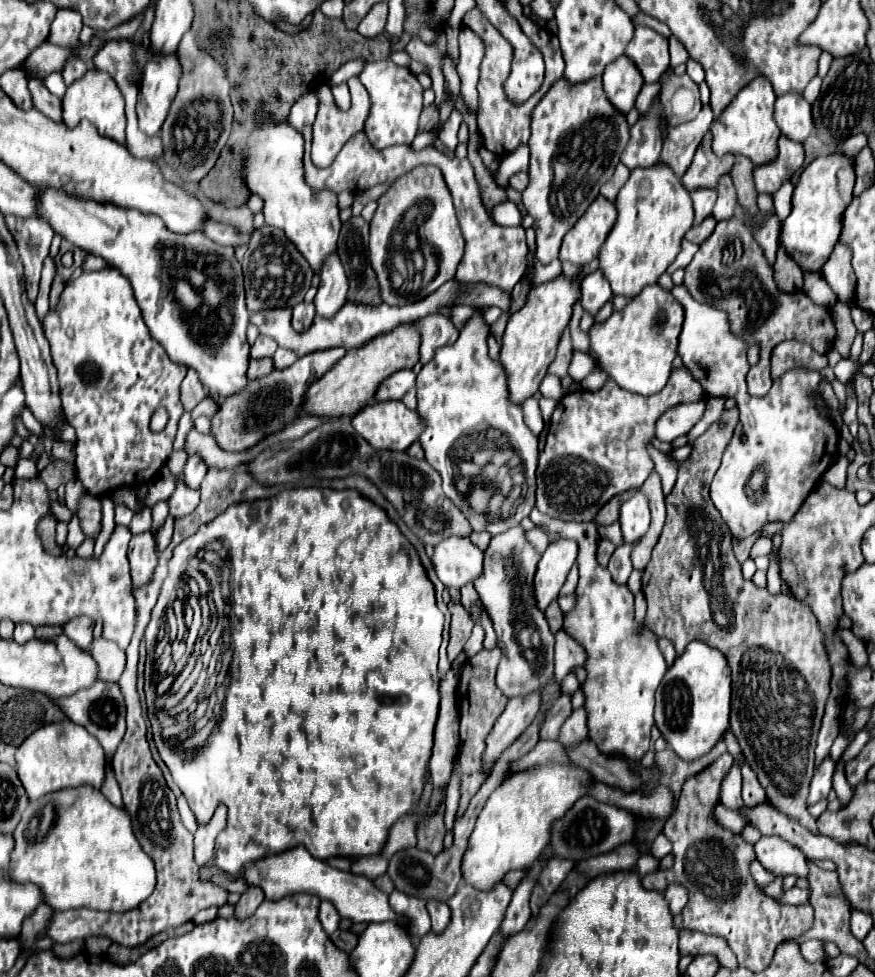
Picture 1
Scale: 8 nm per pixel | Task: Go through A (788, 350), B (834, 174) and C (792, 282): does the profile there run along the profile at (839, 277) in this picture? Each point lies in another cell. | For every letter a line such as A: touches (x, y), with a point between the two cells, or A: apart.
A: apart
B: touches (828, 256)
C: apart

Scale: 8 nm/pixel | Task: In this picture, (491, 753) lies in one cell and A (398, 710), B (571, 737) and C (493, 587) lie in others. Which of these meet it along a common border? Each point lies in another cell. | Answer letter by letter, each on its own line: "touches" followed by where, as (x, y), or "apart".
A: apart
B: apart
C: touches (529, 694)

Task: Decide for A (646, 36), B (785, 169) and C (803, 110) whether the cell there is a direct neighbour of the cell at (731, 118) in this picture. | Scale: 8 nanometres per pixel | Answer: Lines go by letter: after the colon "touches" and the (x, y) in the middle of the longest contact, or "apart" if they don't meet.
A: apart
B: touches (775, 157)
C: touches (774, 117)

